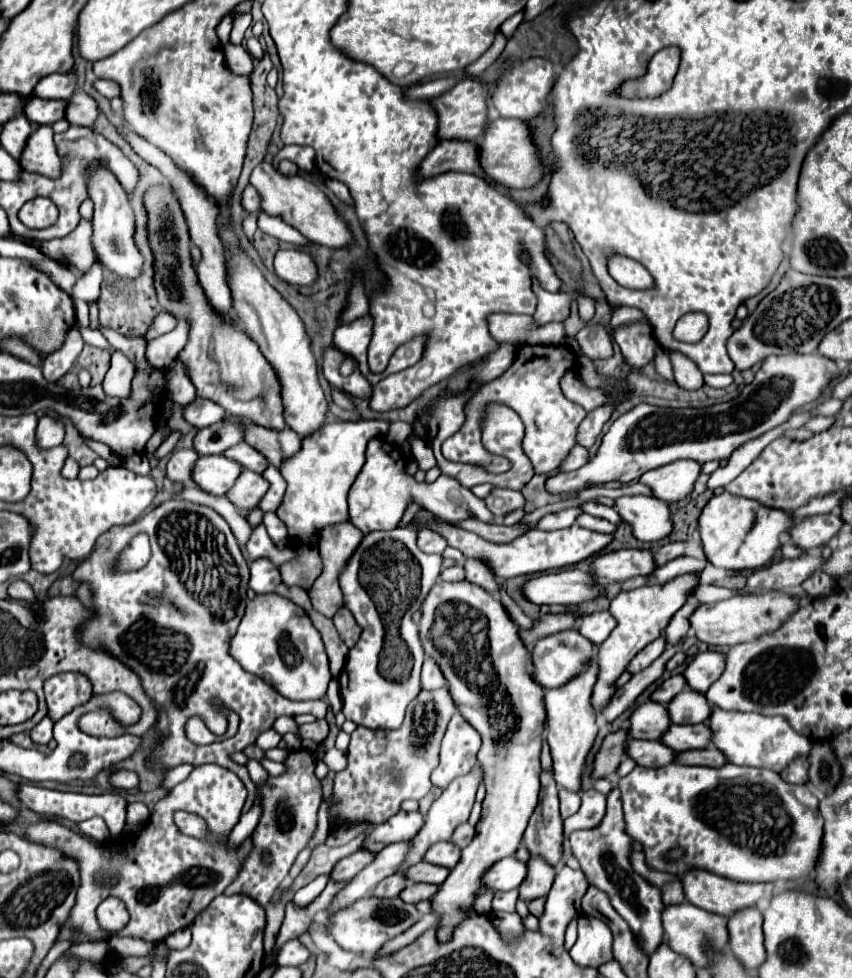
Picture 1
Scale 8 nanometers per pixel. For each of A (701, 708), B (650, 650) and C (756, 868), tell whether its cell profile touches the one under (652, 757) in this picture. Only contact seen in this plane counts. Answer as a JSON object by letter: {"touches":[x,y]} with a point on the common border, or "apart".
{"A":"apart","B":"apart","C":{"touches":[654,767]}}

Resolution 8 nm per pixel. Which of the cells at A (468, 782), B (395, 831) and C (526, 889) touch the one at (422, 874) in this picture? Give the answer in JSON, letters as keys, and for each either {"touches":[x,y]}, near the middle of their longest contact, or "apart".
{"A":{"touches":[411,865]},"B":"apart","C":"apart"}

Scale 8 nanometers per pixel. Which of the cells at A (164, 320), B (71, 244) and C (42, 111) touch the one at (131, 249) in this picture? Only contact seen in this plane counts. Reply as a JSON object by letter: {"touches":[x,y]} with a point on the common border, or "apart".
{"A":"apart","B":{"touches":[90,240]},"C":"apart"}

